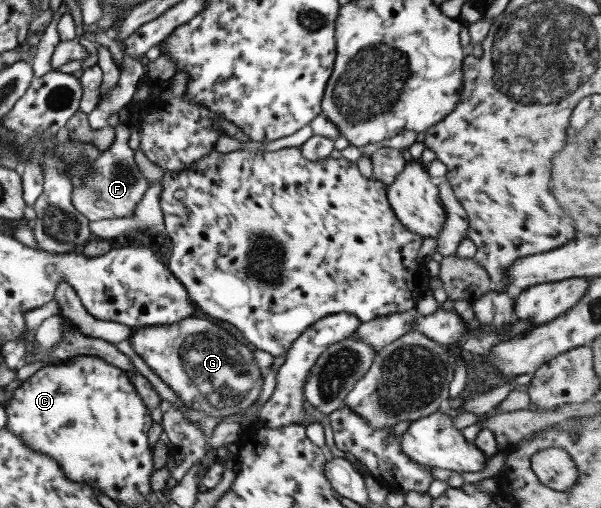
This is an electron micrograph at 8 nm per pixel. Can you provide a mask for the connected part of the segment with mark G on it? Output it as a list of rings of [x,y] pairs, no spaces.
[[[190,315],[174,324],[132,328],[127,340],[134,353],[169,389],[174,391],[182,404],[191,407],[202,416],[219,417],[244,412],[246,407],[259,398],[263,376],[254,365],[253,352],[235,340],[226,330],[207,319]]]

